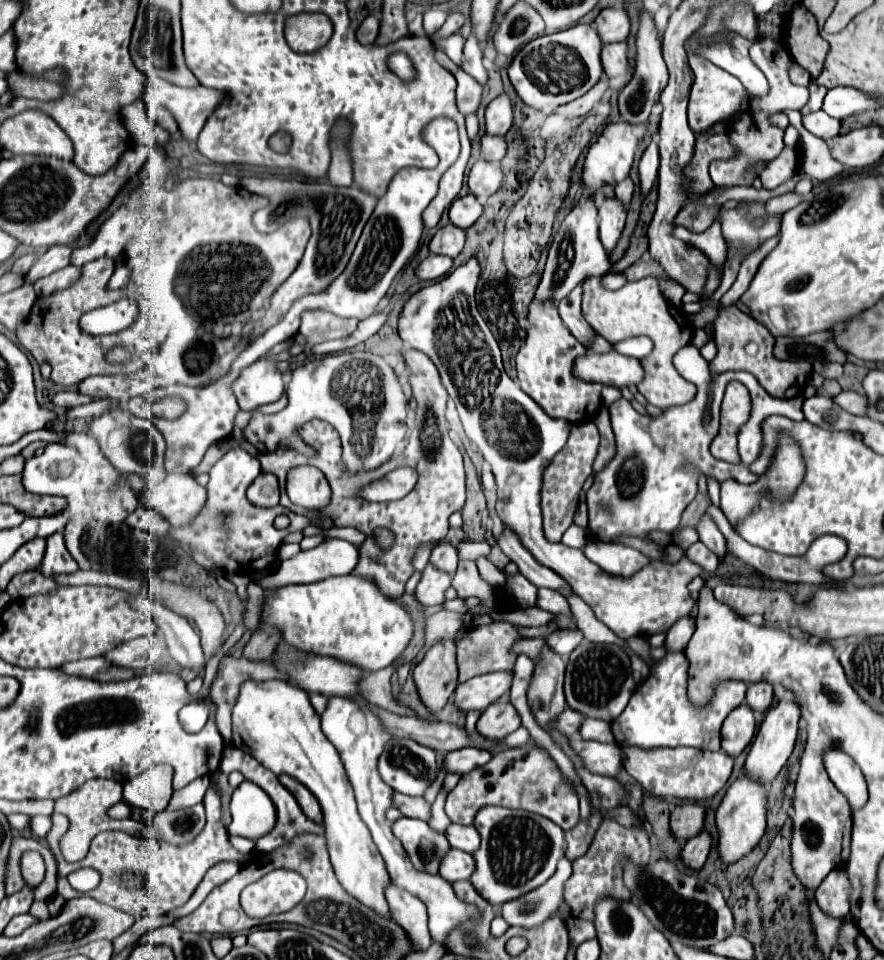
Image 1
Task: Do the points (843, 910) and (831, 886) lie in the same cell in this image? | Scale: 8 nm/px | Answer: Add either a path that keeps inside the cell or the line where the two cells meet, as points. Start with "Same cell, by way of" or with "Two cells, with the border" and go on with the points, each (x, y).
Same cell, by way of (833, 899)

